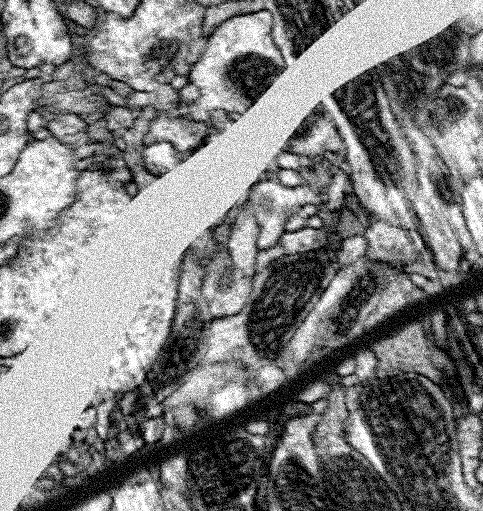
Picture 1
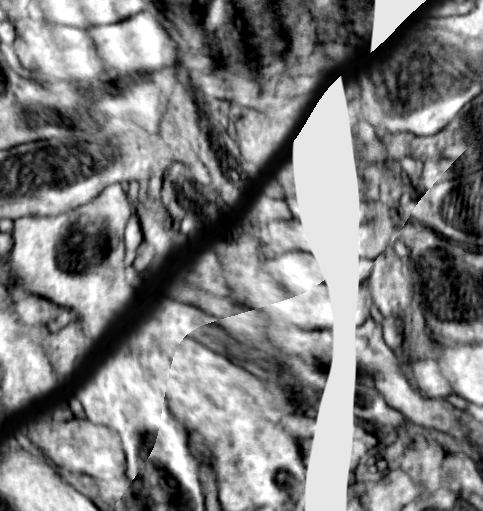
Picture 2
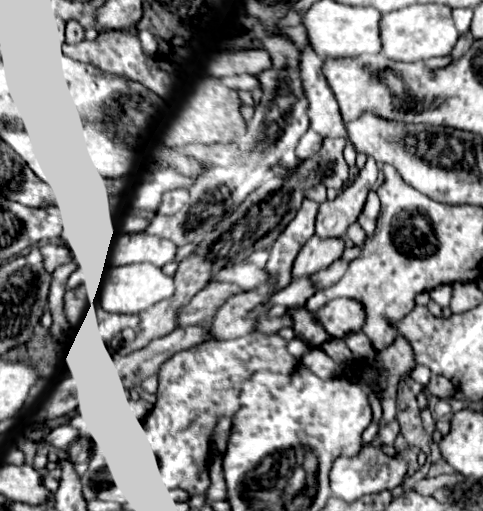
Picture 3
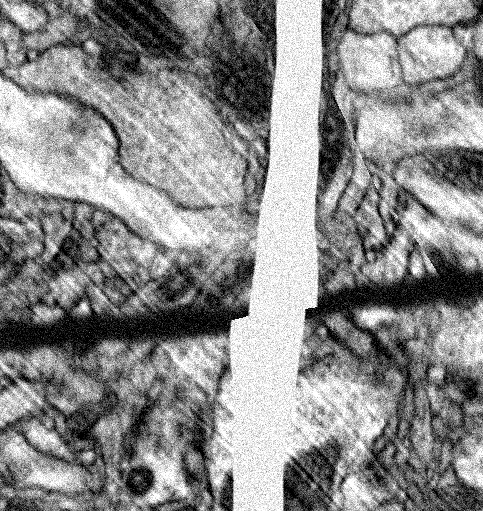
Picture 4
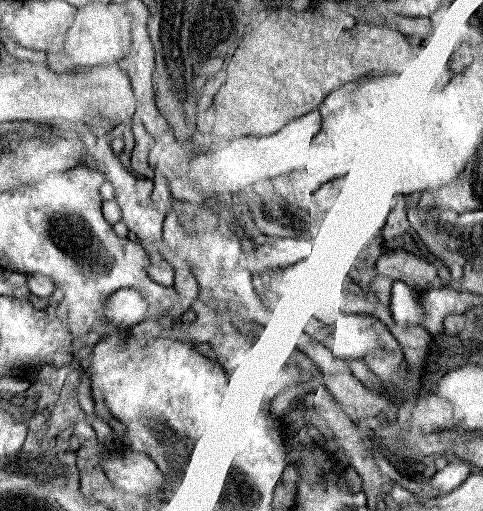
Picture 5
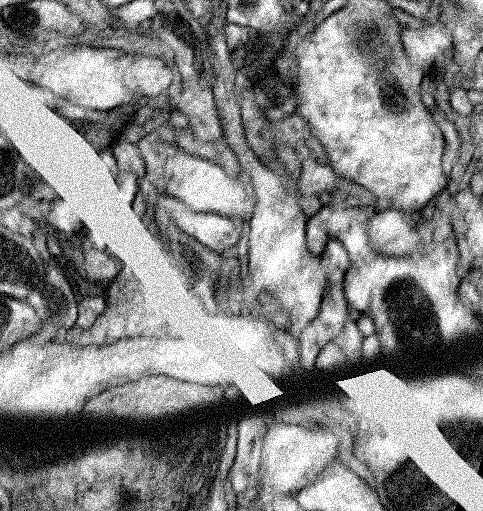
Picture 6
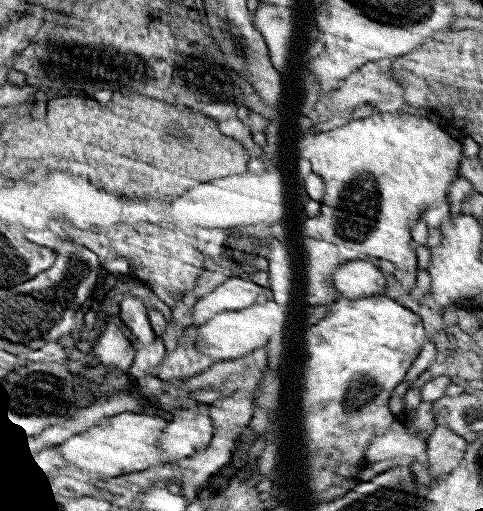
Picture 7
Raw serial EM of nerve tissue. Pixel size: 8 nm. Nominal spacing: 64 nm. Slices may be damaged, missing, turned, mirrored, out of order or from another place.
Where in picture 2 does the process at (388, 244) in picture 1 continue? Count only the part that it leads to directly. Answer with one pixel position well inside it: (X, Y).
(179, 134)

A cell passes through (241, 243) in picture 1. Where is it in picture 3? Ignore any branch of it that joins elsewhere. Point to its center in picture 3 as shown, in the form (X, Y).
(243, 275)

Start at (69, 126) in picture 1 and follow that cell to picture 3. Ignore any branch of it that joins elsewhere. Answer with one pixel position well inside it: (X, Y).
(388, 433)

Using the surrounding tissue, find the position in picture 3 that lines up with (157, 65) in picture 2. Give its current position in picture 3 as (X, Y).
(316, 46)

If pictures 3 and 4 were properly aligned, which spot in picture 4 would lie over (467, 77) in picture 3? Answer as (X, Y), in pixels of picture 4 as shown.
(470, 98)

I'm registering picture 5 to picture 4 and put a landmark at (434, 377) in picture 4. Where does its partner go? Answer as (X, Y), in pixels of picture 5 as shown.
(64, 362)

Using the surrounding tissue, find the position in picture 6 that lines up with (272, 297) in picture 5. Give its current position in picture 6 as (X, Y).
(239, 186)

